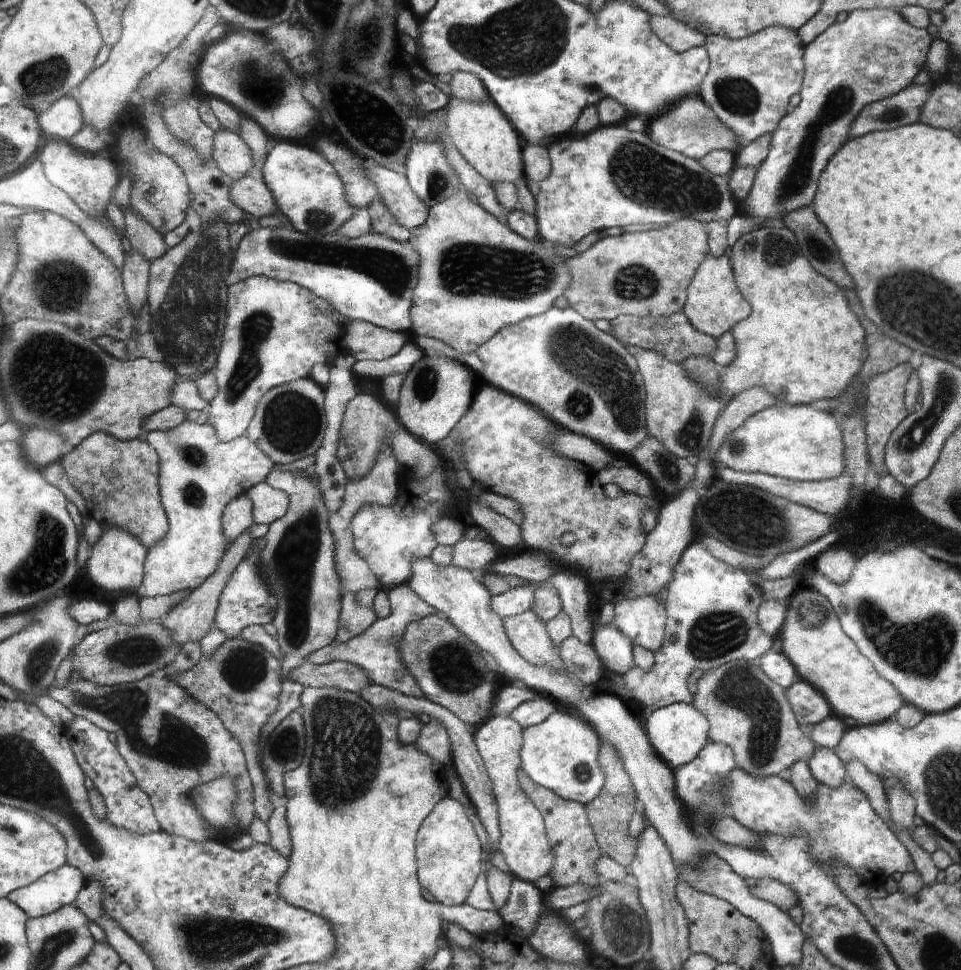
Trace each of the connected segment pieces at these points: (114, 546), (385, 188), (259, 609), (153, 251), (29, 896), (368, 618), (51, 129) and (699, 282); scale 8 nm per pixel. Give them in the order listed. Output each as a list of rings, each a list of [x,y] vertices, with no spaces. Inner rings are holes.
[[[114,524],[105,530],[102,538],[93,546],[93,553],[86,573],[98,586],[110,592],[136,592],[145,579],[145,564],[149,555],[149,546],[140,535]]]
[[[372,163],[367,164],[367,169],[378,187],[378,195],[401,225],[413,229],[426,222],[430,208],[413,191],[404,173]]]
[[[244,558],[234,569],[234,574],[224,589],[217,612],[217,623],[229,634],[229,638],[240,636],[241,631],[250,625],[263,625],[275,618],[276,600],[272,598],[271,590],[260,572],[256,561]]]
[[[130,210],[125,215],[126,236],[136,252],[148,257],[151,261],[162,258],[169,250],[165,235],[152,223],[143,219],[141,214]]]
[[[68,864],[56,872],[44,875],[29,887],[14,891],[8,897],[29,913],[30,918],[40,918],[66,905],[76,904],[87,883],[85,872]]]
[[[368,587],[360,592],[343,594],[334,643],[353,639],[376,622],[378,618],[373,609],[373,600],[378,590]]]
[[[76,94],[57,100],[50,109],[40,115],[40,118],[45,140],[70,142],[86,127],[83,108]]]
[[[706,255],[704,262],[697,268],[692,285],[688,288],[688,301],[684,306],[684,314],[689,317],[693,327],[717,339],[750,313],[750,303],[738,290],[729,256]]]

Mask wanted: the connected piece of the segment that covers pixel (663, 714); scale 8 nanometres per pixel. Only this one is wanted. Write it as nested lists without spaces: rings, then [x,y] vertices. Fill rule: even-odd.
[[[674,703],[654,710],[645,733],[655,753],[674,771],[692,762],[710,741],[710,720],[694,703]]]

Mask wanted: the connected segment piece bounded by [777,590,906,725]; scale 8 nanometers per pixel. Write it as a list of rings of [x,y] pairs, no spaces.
[[[800,590],[790,600],[790,608],[784,621],[782,632],[777,635],[778,649],[784,653],[792,664],[795,664],[797,674],[800,678],[814,685],[829,700],[831,707],[834,707],[835,716],[846,722],[860,725],[871,725],[874,723],[886,722],[888,718],[904,704],[903,696],[894,688],[890,681],[879,675],[873,662],[862,656],[856,648],[856,644],[848,638],[848,634],[842,628],[841,620],[837,612],[832,610],[830,602],[820,596],[814,590]]]

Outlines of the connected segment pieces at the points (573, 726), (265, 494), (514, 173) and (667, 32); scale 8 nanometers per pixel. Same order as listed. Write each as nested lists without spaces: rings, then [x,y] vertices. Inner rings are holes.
[[[555,710],[544,723],[524,729],[521,748],[522,771],[536,784],[552,790],[569,801],[583,805],[592,803],[601,794],[606,776],[598,758],[600,740],[593,726],[568,712]]]
[[[258,483],[247,492],[252,501],[253,522],[272,524],[286,514],[289,507],[288,495],[272,488],[268,483]]]
[[[450,96],[447,104],[446,139],[491,184],[508,181],[514,183],[522,178],[523,150],[520,150],[518,134],[491,98],[469,101]]]
[[[651,16],[651,27],[671,49],[679,53],[692,47],[705,46],[706,36],[672,16]]]

